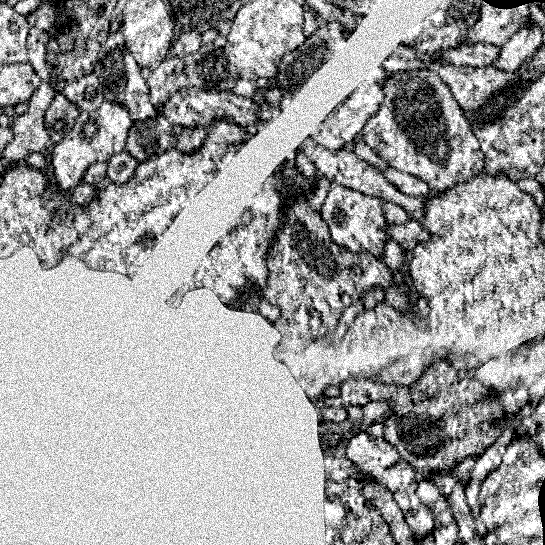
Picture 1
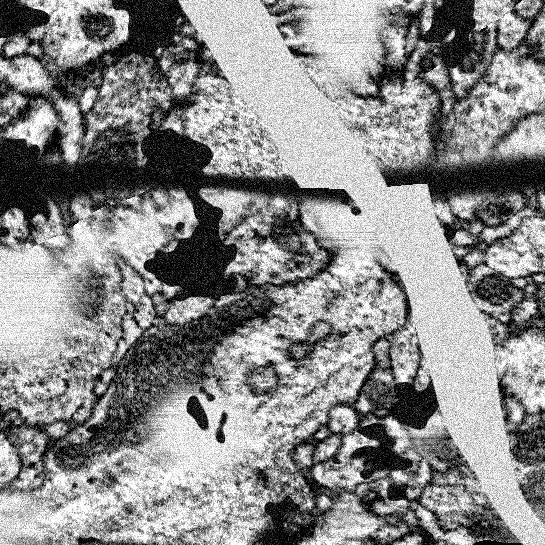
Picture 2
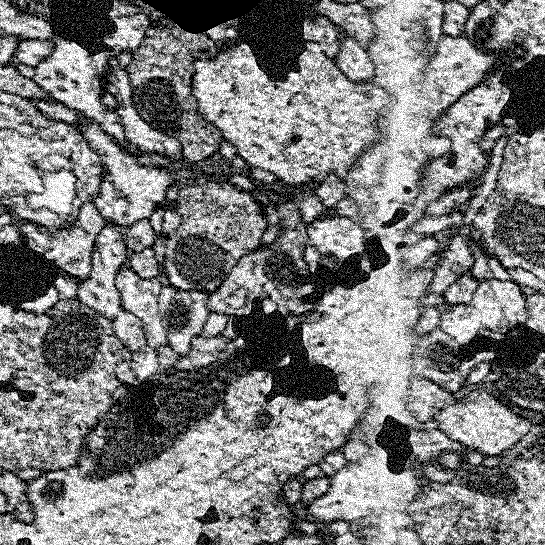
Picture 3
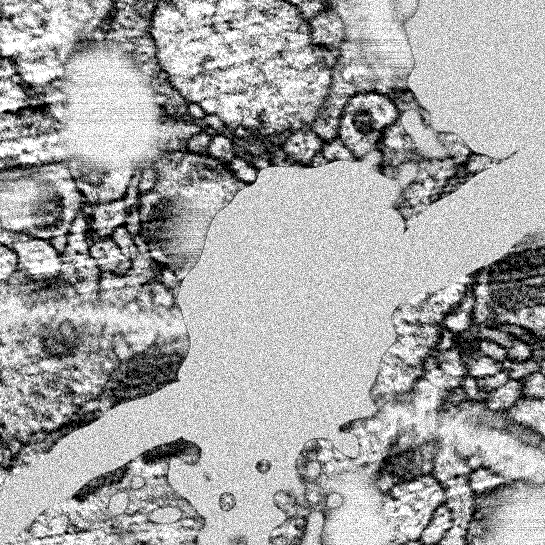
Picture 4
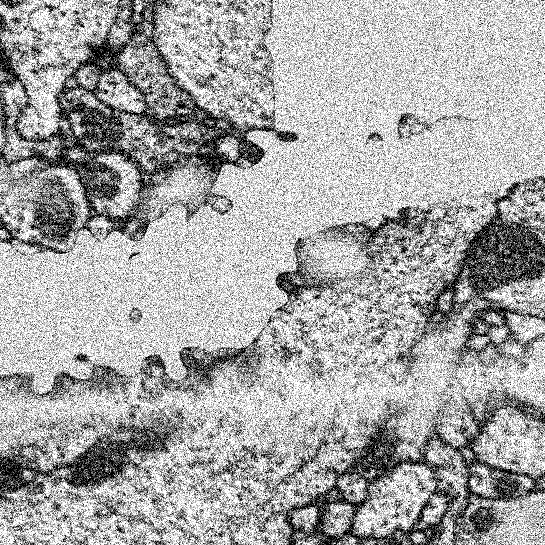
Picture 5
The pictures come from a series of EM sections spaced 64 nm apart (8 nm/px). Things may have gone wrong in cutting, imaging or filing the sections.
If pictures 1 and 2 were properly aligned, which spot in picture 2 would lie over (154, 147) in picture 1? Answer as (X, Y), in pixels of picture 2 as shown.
(368, 384)

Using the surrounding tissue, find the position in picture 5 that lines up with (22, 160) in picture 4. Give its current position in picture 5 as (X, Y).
(29, 166)

